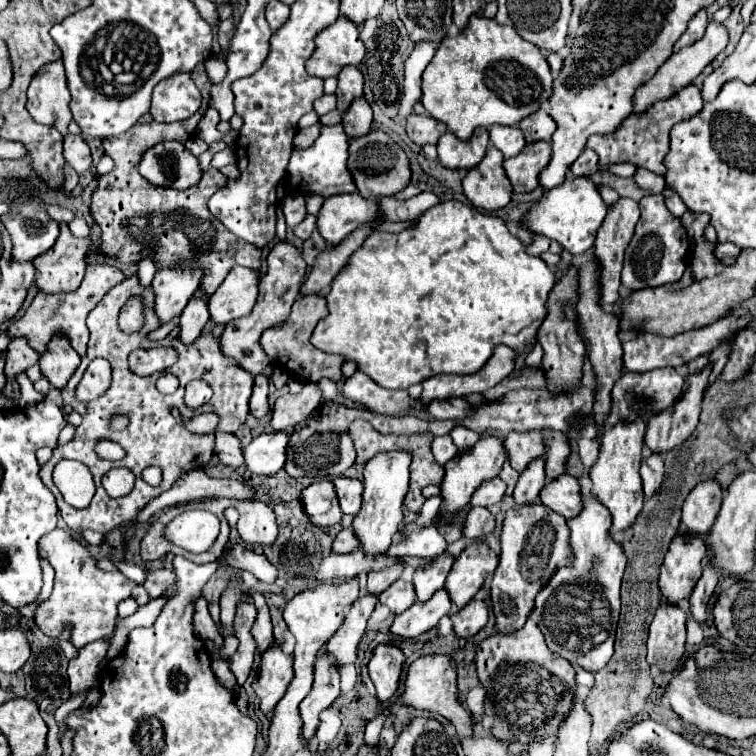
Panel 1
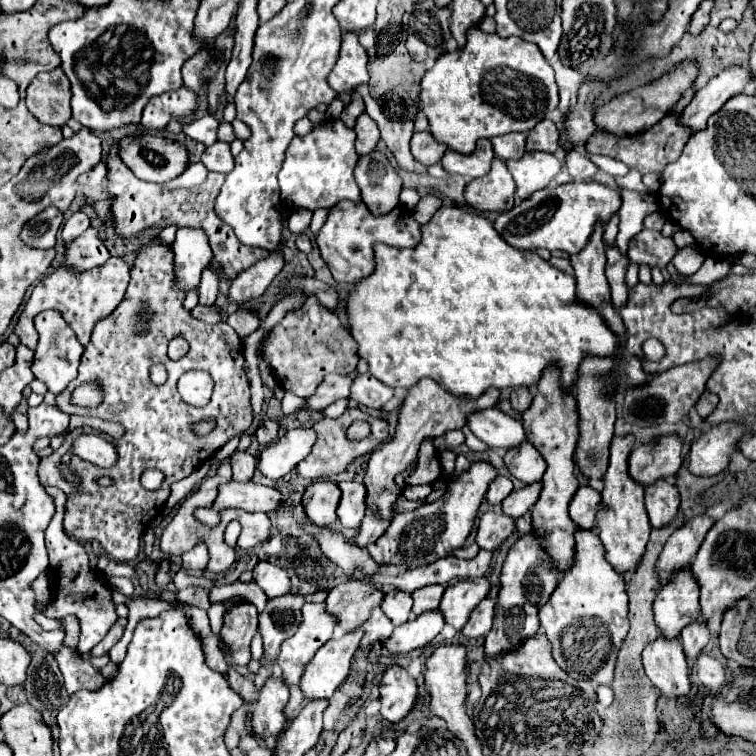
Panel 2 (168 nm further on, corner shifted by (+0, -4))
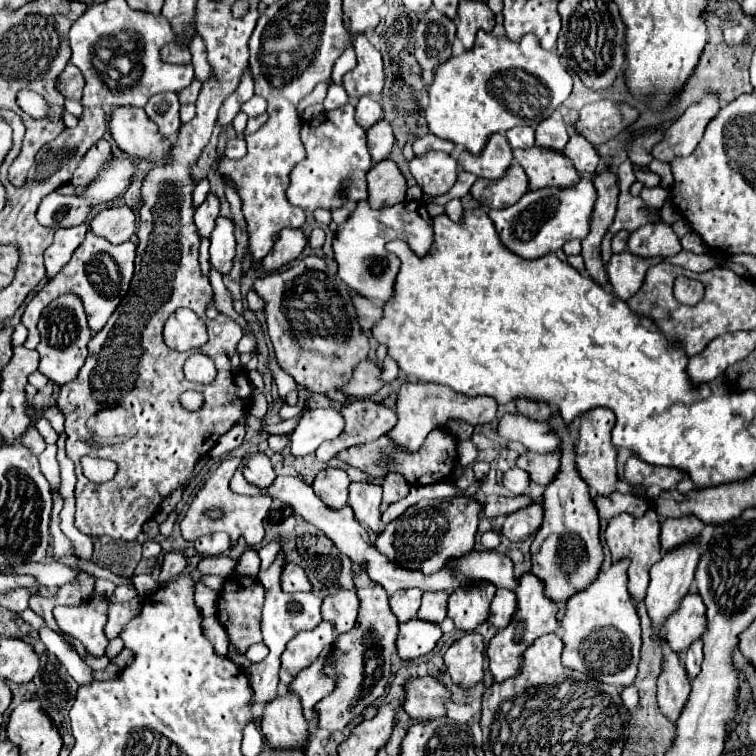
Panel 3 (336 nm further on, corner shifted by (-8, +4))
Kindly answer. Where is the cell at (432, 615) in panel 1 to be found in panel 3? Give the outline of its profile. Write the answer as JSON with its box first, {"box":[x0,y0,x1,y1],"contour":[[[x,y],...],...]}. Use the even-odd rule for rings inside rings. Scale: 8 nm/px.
{"box":[397,619,441,659],"contour":[[[411,619],[403,625],[399,625],[399,637],[397,637],[397,653],[401,659],[417,659],[425,653],[429,653],[435,643],[441,637],[441,627],[421,621],[421,619]]]}

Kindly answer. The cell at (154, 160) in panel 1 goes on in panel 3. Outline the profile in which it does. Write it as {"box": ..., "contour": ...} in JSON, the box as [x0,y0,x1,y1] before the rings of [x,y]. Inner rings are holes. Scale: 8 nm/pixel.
{"box":[109,105,171,163],"contour":[[[121,105],[109,115],[109,131],[121,151],[159,163],[167,157],[171,147],[169,139],[161,137],[157,125],[147,117],[143,109]]]}

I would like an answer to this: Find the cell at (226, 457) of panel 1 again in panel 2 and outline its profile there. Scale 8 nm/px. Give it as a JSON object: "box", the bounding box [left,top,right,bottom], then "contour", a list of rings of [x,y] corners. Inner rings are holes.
{"box":[231,451,257,481],"contour":[[[235,451],[231,455],[231,467],[233,467],[233,479],[235,481],[249,481],[253,477],[257,459],[247,451]]]}

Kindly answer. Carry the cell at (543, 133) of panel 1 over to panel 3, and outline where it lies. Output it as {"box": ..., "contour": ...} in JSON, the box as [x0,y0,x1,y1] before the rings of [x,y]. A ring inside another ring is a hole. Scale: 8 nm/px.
{"box":[537,111,569,151],"contour":[[[559,111],[553,113],[553,117],[547,117],[545,121],[541,121],[541,125],[537,125],[537,145],[539,147],[563,151],[567,141],[569,141],[567,125]]]}

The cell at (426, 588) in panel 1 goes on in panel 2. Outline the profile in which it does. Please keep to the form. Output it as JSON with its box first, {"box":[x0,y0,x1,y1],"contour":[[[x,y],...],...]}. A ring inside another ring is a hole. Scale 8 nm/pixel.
{"box":[411,585,445,617],"contour":[[[427,585],[425,589],[417,589],[417,591],[411,595],[413,601],[415,601],[411,615],[417,617],[417,615],[421,615],[421,613],[425,613],[425,611],[437,609],[437,607],[439,607],[439,601],[441,601],[441,597],[443,597],[443,591],[445,591],[443,585]]]}

